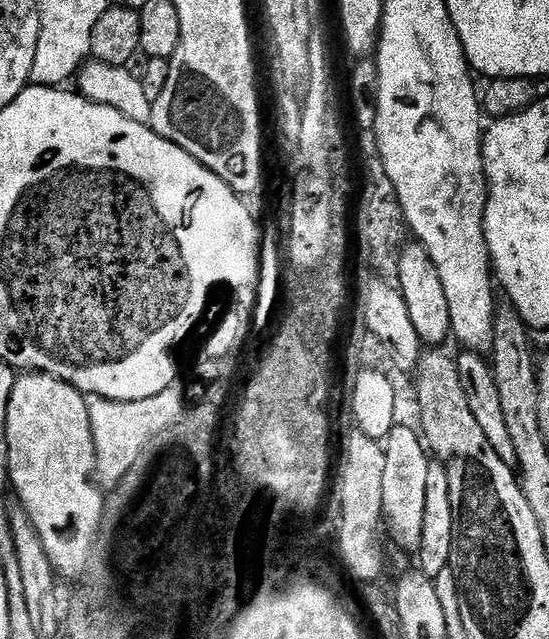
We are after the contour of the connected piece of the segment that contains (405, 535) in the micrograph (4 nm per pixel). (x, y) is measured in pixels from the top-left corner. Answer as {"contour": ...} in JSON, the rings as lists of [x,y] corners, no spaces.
{"contour":[[[394,424],[383,448],[387,468],[383,470],[383,525],[389,537],[405,553],[420,554],[423,543],[423,506],[427,500],[427,467],[431,457],[416,428]]]}

